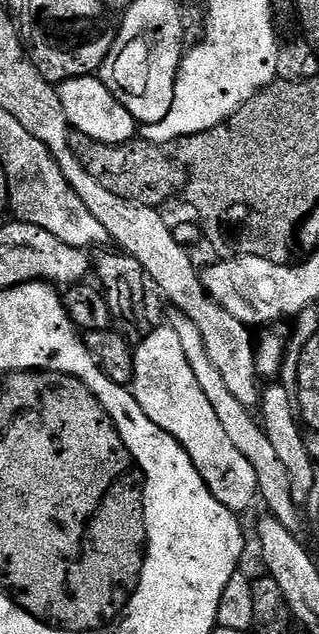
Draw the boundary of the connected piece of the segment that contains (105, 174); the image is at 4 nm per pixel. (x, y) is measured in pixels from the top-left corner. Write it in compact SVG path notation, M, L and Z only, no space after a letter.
M74 131L70 134L70 149L76 155L76 159L80 159L88 175L92 175L92 179L96 179L104 187L108 187L112 195L120 195L141 205L162 207L166 200L177 192L179 194L186 185L187 170L181 164L178 166L165 153L167 150L163 146L152 142L135 139L122 145L109 145Z

